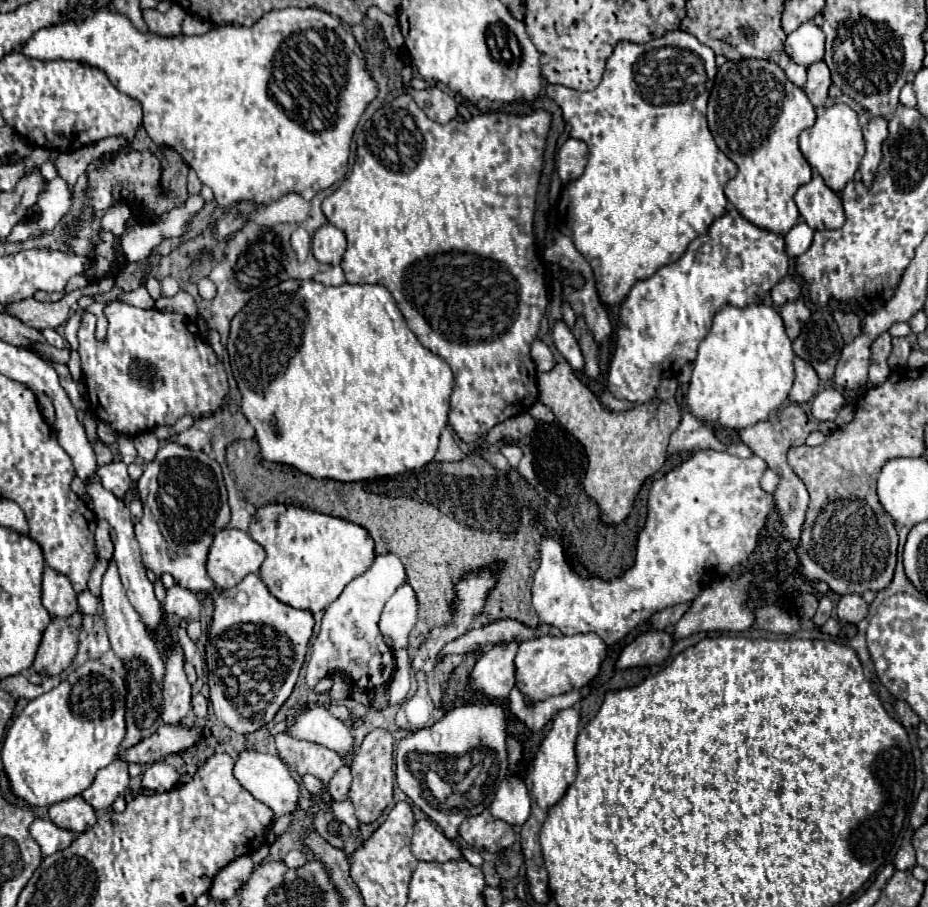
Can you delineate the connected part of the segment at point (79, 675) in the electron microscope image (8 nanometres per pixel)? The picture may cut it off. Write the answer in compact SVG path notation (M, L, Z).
M90 659L72 671L56 689L32 699L14 719L2 745L2 763L14 795L22 797L28 805L48 807L86 791L94 783L96 773L110 765L120 753L120 743L126 735L126 693L128 689L122 673L104 667L98 659Z

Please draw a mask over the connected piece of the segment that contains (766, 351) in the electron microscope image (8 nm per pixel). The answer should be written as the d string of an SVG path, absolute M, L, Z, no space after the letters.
M750 303L742 309L726 305L722 311L716 313L710 333L698 347L692 381L686 395L688 407L704 423L710 423L714 427L724 427L724 429L744 429L758 421L766 421L770 411L778 409L786 401L792 389L794 383L792 361L794 361L792 341L786 333L780 313L772 305Z

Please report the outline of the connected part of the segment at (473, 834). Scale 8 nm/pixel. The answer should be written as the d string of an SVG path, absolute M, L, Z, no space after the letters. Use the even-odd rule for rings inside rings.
M488 811L468 817L460 825L460 837L476 849L488 849L488 851L500 851L514 843L514 831L508 823L494 819Z

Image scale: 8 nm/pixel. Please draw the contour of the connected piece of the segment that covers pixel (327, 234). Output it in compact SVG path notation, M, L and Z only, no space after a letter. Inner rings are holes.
M322 225L312 237L312 253L320 263L340 265L346 251L346 235L334 225Z

